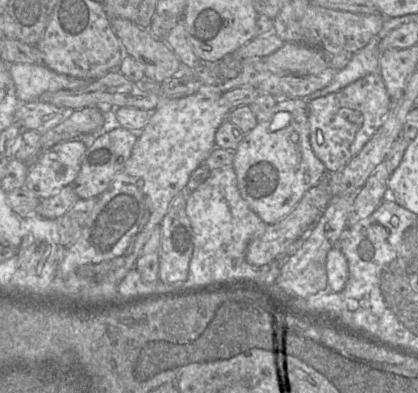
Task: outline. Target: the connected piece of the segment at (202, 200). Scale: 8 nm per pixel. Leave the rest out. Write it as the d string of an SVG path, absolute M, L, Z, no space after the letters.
M232 166L210 171L209 177L193 192L187 195L186 214L191 223L194 243L187 279L182 283L174 284L164 284L161 280L149 283L142 280L136 268L132 268L117 287L121 305L146 297L187 293L200 289L234 284L251 283L263 290L264 287L259 283L259 279L261 274L260 269L265 267L265 265L250 265L245 259L245 252L248 244L260 236L268 225L258 217L241 197L237 186L236 174Z

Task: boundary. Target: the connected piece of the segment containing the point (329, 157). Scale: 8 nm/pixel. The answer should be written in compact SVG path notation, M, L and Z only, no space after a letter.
M379 73L367 75L337 92L307 103L310 144L314 154L324 164L328 173L337 172L360 152L382 125L391 103L392 100Z

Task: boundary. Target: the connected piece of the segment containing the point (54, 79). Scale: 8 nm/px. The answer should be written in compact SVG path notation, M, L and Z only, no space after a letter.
M9 63L8 68L20 103L36 100L45 92L82 88L91 81L59 74L46 65Z

